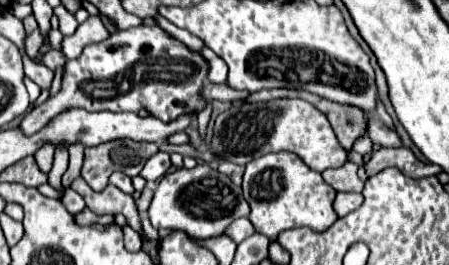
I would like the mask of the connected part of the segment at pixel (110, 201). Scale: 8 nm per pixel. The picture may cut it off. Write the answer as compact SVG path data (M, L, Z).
M78 177L72 181L72 189L76 193L82 195L82 199L86 201L86 207L96 213L96 215L126 215L128 219L128 225L138 231L140 235L144 233L142 231L142 219L140 219L140 211L136 207L136 201L132 195L124 195L118 187L114 185L108 185L104 191L94 191L88 187L88 183Z

